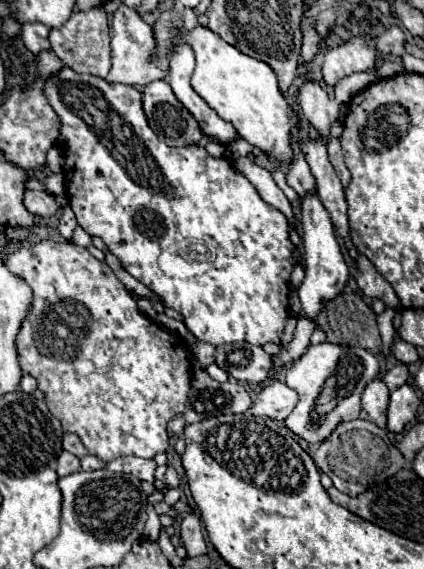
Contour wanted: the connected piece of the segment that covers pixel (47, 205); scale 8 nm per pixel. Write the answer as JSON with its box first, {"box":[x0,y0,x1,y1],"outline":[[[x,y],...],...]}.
{"box":[24,190,58,216],"outline":[[[26,190],[24,192],[24,206],[30,214],[40,214],[40,216],[50,216],[58,210],[58,202],[52,194],[40,192],[40,190]]]}

